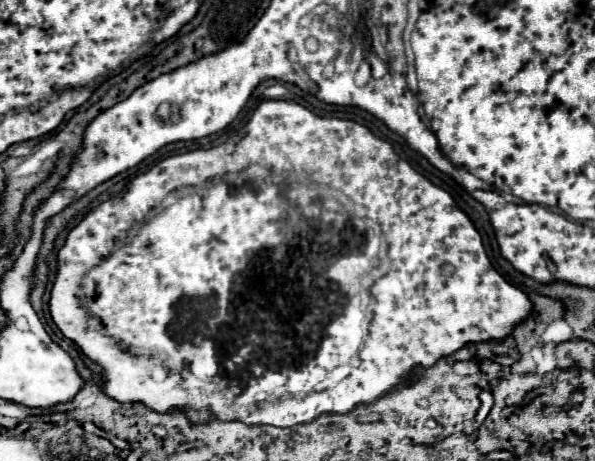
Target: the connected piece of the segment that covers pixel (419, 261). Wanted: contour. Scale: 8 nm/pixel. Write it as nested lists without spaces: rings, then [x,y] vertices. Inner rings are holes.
[[[263,100],[255,108],[255,112],[251,114],[245,130],[246,133],[243,134],[243,138],[239,140],[234,148],[227,148],[227,143],[222,143],[206,151],[203,148],[198,148],[183,154],[175,154],[175,156],[165,158],[157,166],[153,166],[149,172],[139,174],[139,178],[135,178],[128,184],[127,192],[119,194],[119,196],[115,196],[107,200],[107,202],[103,202],[103,204],[99,204],[97,208],[93,208],[67,234],[65,244],[61,246],[61,250],[67,252],[69,250],[69,238],[83,238],[83,228],[107,228],[107,236],[109,238],[121,240],[121,242],[115,242],[113,244],[113,252],[107,258],[103,258],[103,262],[99,262],[99,266],[91,266],[91,270],[87,270],[87,274],[85,274],[85,268],[81,270],[81,258],[77,260],[77,264],[73,260],[69,260],[69,258],[67,260],[65,258],[63,260],[57,258],[57,268],[59,270],[57,270],[57,276],[55,276],[55,282],[53,282],[53,288],[51,288],[51,298],[49,298],[51,320],[55,322],[55,326],[59,328],[59,332],[67,340],[75,342],[89,360],[93,360],[95,364],[99,364],[103,368],[103,374],[107,374],[107,378],[111,380],[111,386],[113,386],[113,400],[117,400],[117,402],[141,402],[149,410],[155,410],[155,412],[161,412],[161,414],[167,414],[173,408],[181,408],[185,412],[185,416],[189,418],[189,422],[193,422],[193,424],[207,424],[215,416],[217,420],[239,420],[249,426],[291,428],[291,426],[297,426],[297,424],[313,422],[321,414],[349,414],[357,406],[371,406],[375,400],[387,396],[395,388],[411,384],[413,382],[413,370],[431,368],[437,360],[455,354],[457,350],[461,350],[463,346],[467,346],[471,342],[489,342],[489,340],[501,342],[507,336],[511,336],[513,330],[531,316],[533,306],[531,306],[529,296],[523,290],[511,286],[491,266],[491,262],[487,258],[487,252],[483,248],[483,242],[481,242],[481,234],[477,232],[473,220],[455,204],[453,196],[449,192],[445,192],[443,188],[431,184],[409,162],[401,160],[395,154],[393,146],[387,140],[377,138],[367,126],[357,124],[353,120],[321,118],[321,116],[313,114],[311,110],[307,110],[305,106],[297,104],[295,100]],[[313,220],[321,220],[323,224],[313,222]],[[443,264],[453,264],[455,272],[451,276],[445,276],[441,272]],[[330,281],[334,284],[335,290],[340,292],[339,295],[331,292]],[[79,290],[89,300],[89,304],[87,304],[89,316],[97,318],[103,324],[103,328],[111,336],[111,342],[91,342],[91,334],[87,334],[87,312],[79,306]],[[339,300],[343,302],[343,316],[345,316],[345,322],[349,326],[349,332],[355,332],[355,330],[361,332],[363,330],[363,344],[361,344],[359,354],[353,356],[349,360],[349,364],[337,366],[335,370],[329,372],[329,370],[325,370],[325,368],[329,368],[329,362],[325,362],[325,358],[321,354],[321,348],[323,348],[321,344],[327,338],[327,330],[329,330],[331,320],[335,320],[339,316],[339,310],[341,310],[341,302]],[[285,338],[293,338],[293,346],[297,346],[299,354],[287,354],[287,352],[281,354],[279,348],[287,350],[287,346],[281,346],[285,342]],[[117,342],[127,352],[119,350]],[[129,350],[135,350],[137,354],[163,356],[179,370],[179,363],[182,364],[184,362],[189,366],[193,366],[195,372],[197,372],[197,366],[199,368],[201,366],[209,366],[211,374],[223,376],[229,382],[233,382],[235,386],[243,386],[241,394],[237,396],[237,400],[223,398],[223,396],[219,396],[219,392],[209,394],[209,392],[203,392],[203,390],[189,390],[190,394],[179,395],[179,388],[173,386],[171,380],[165,380],[165,382],[159,384],[159,382],[155,382],[151,378],[151,374],[143,374],[143,378],[135,378],[135,374],[119,374],[119,370],[123,370],[123,362],[131,362],[131,358],[135,358],[135,354],[129,352]]]

